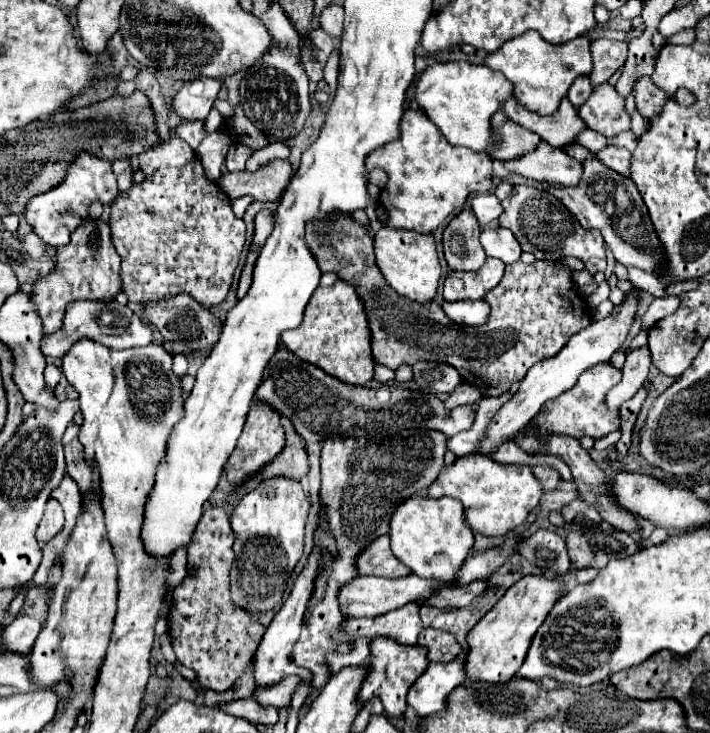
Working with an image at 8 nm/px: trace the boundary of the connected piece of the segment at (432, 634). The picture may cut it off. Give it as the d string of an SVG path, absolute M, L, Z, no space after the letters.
M424 629L418 637L418 645L426 647L428 649L428 659L430 661L454 661L462 649L460 645L456 643L456 639L446 633L446 631L438 631L438 629Z

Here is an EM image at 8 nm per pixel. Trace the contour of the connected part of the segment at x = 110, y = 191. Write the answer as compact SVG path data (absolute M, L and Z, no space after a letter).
M78 153L76 161L68 169L68 177L62 181L62 185L50 189L44 195L32 197L28 201L28 207L24 211L26 221L34 229L34 233L46 241L52 247L62 247L68 245L70 233L78 227L78 223L88 215L88 205L94 199L100 199L102 203L112 203L112 199L118 195L118 185L116 177L112 173L112 163L100 161L88 153Z

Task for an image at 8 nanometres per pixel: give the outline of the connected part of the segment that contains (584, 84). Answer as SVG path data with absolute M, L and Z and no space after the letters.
M582 77L582 81L574 81L574 85L570 87L570 93L568 93L568 99L570 103L580 109L580 105L584 105L588 101L592 93L592 87L590 87L590 79L588 77Z

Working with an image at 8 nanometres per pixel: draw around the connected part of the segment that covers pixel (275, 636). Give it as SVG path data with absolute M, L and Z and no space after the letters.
M318 547L310 553L308 561L306 561L306 567L304 571L296 577L294 581L294 587L292 587L292 593L290 597L286 599L286 603L282 605L282 609L274 615L272 623L266 627L264 631L264 637L256 649L256 655L254 655L254 687L260 689L260 687L268 687L268 685L274 685L278 681L282 681L284 677L288 675L298 675L302 679L310 677L310 671L308 669L302 669L302 667L296 667L292 661L290 661L290 653L292 653L292 647L300 635L300 629L302 629L302 617L304 617L304 611L306 611L306 605L308 605L308 599L312 595L312 589L314 589L314 577L316 577L316 571L318 571L318 561L320 561L320 551Z

